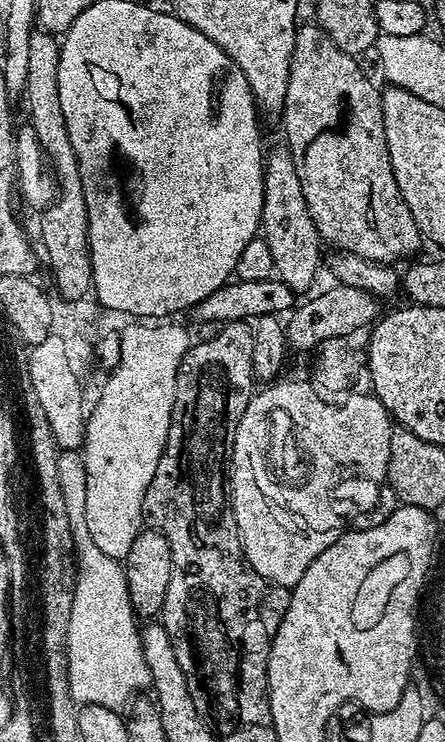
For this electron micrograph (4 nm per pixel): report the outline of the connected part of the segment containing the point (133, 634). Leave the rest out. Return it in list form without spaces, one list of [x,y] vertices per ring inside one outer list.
[[[60,450],[57,476],[75,548],[75,567],[78,569],[67,637],[69,693],[77,705],[93,704],[120,710],[140,694],[135,692],[147,689],[152,683],[152,672],[146,666],[140,646],[138,624],[136,628],[138,616],[132,611],[128,580],[124,577],[121,561],[102,554],[90,538],[90,528],[86,523],[83,455],[78,450]]]

